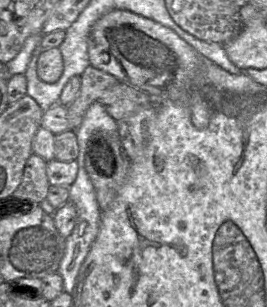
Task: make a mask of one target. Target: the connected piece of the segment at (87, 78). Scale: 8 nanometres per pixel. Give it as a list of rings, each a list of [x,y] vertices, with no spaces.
[[[89,65],[81,77],[81,86],[77,97],[66,106],[71,130],[76,130],[81,125],[89,106],[98,101],[103,93],[118,84],[117,78],[109,73],[98,70]]]

